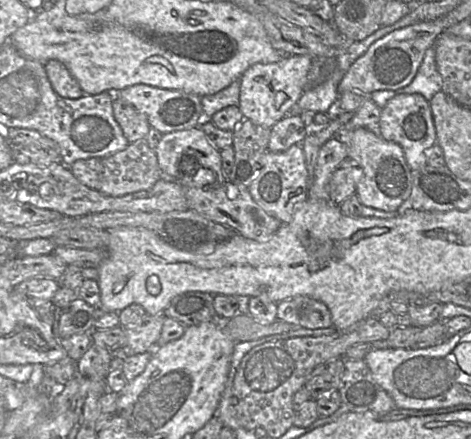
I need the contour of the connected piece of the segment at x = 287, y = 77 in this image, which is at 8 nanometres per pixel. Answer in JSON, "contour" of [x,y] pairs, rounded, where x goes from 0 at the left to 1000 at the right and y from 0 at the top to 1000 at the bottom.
{"contour":[[[603,125],[584,144],[544,144],[510,175],[505,244],[518,271],[575,292],[605,267],[652,203],[652,173],[665,134],[654,125]]]}

